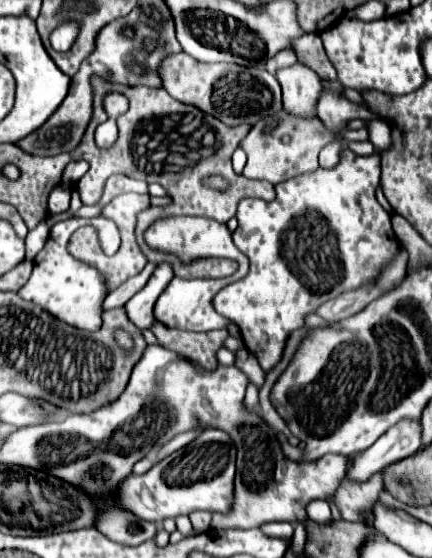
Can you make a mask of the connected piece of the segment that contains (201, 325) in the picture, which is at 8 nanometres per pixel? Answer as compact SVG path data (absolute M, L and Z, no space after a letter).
M221 244L221 248L229 248L229 254L231 258L235 258L239 262L239 270L229 276L229 278L221 278L221 280L211 280L211 278L193 278L193 280L187 280L187 278L173 278L167 288L161 292L161 296L157 298L155 302L155 320L159 320L161 324L169 326L169 328L177 328L177 330L187 330L187 332L209 332L209 330L221 330L231 324L229 320L219 320L219 314L215 312L215 308L211 306L211 298L217 294L219 288L227 286L227 284L233 284L241 278L247 276L249 272L249 258L233 244Z

